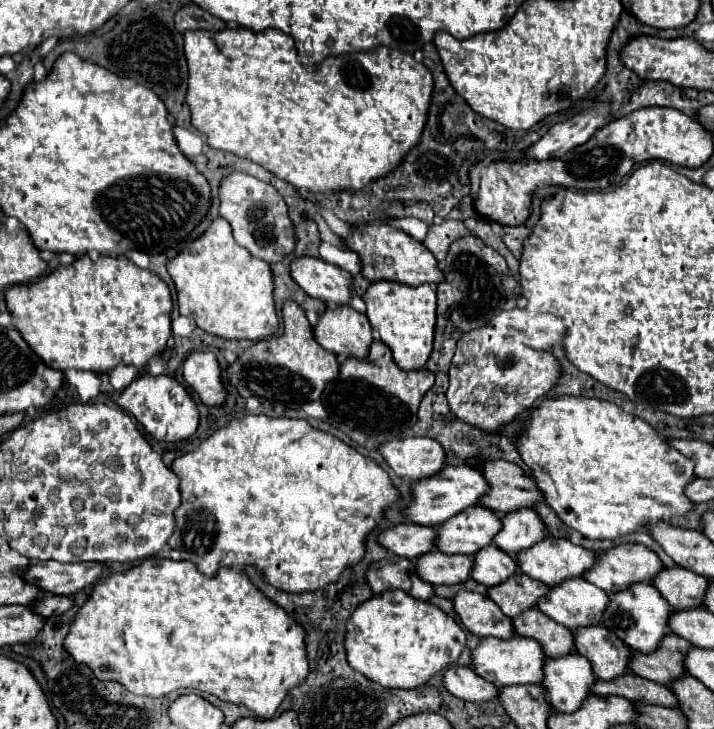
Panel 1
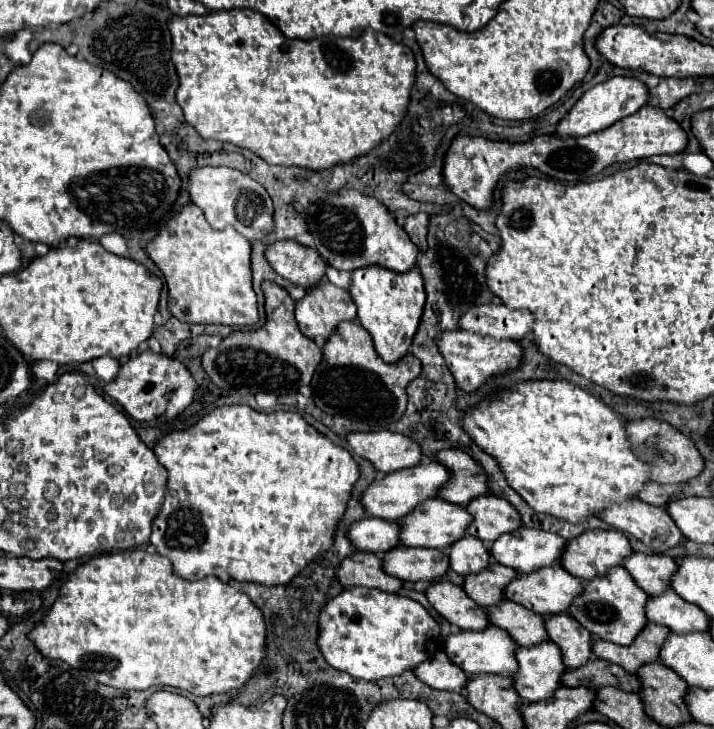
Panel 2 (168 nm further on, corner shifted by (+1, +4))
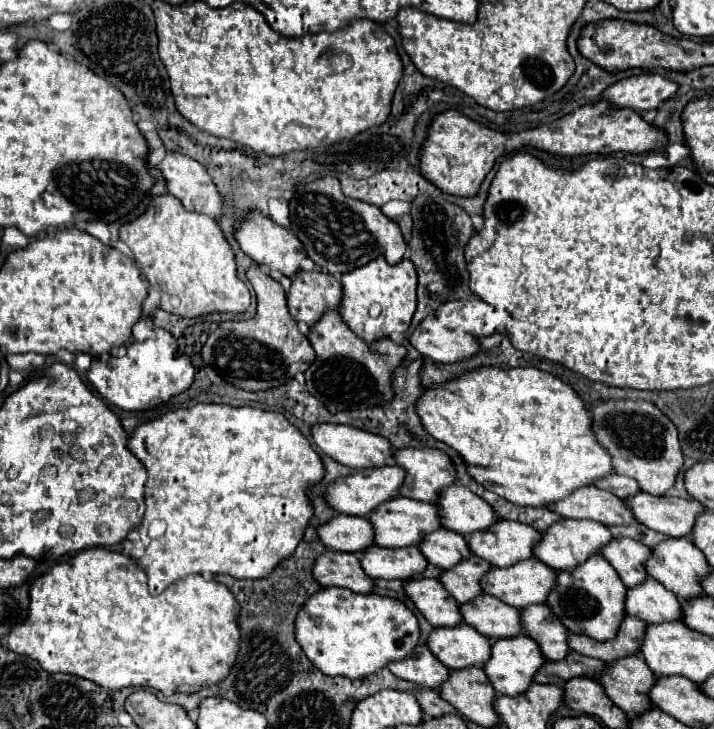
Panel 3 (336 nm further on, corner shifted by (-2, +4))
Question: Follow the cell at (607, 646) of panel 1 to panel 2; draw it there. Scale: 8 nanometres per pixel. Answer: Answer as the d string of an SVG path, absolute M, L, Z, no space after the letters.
M570 613L548 617L546 631L550 641L564 651L564 665L568 669L582 667L594 657L594 635L572 619Z

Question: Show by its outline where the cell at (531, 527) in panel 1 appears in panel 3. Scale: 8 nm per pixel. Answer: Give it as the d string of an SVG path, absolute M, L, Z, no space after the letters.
M463 485L443 487L439 491L437 509L441 525L461 535L483 531L497 521L497 515L493 513L491 505Z

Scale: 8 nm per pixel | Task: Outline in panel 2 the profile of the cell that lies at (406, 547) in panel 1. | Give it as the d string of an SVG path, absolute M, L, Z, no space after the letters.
M366 517L350 525L348 537L360 551L388 553L390 549L400 545L400 531L402 531L402 525L396 521Z

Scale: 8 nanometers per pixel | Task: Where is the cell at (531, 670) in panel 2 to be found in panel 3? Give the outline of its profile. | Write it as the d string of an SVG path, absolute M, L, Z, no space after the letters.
M519 633L511 639L497 639L491 643L491 657L485 661L483 671L489 683L495 687L495 693L513 697L527 691L527 687L531 685L531 675L535 675L535 671L539 671L539 665L543 663L545 659L543 655L539 655L539 647L535 647L535 641L529 635Z

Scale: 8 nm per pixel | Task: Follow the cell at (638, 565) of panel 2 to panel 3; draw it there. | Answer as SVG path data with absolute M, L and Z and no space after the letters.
M613 537L603 547L603 557L613 565L625 587L635 587L637 583L647 579L643 563L647 561L649 553L649 547L629 537Z

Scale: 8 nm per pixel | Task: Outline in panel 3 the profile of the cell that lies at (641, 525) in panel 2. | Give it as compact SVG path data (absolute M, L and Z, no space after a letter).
M579 487L565 499L559 499L547 505L549 511L565 517L565 519L593 519L603 525L631 525L635 523L631 511L625 503L611 495L611 491L603 491L597 487Z

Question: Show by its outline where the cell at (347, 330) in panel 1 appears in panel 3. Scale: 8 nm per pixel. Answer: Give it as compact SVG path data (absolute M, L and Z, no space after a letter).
M297 271L291 279L291 289L287 291L287 307L295 321L305 323L311 327L311 323L317 323L321 319L321 313L327 309L337 309L341 301L341 283L337 277L323 273L323 271Z

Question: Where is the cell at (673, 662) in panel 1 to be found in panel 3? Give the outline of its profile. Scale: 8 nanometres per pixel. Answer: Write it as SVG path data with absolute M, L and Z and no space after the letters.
M627 615L627 617L623 617L623 621L619 625L617 635L609 641L595 641L595 639L589 639L587 635L571 633L567 637L567 645L569 645L569 649L573 649L581 655L607 663L613 659L627 657L631 653L635 655L639 649L639 639L643 639L645 627L647 627L647 623L643 623L641 619Z

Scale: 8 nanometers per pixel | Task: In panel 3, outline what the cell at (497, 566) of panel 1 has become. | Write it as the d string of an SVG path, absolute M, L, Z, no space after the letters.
M445 527L425 535L425 539L417 547L425 555L427 563L431 563L439 569L455 567L455 563L459 563L459 559L465 559L471 553L465 537L455 531L449 531Z

